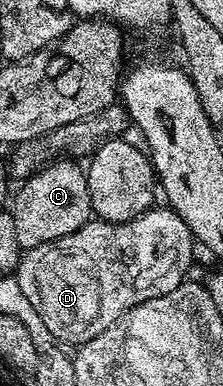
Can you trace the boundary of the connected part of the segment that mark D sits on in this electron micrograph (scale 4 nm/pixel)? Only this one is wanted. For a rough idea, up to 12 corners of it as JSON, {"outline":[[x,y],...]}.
{"outline":[[169,207],[27,248],[16,278],[81,345],[187,278]]}

